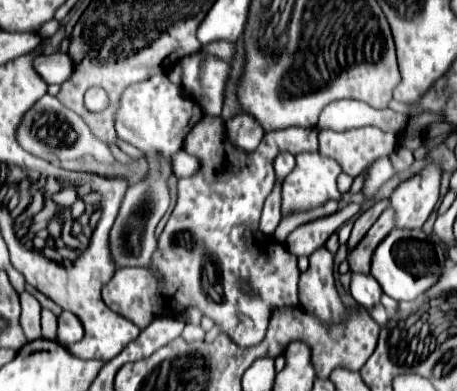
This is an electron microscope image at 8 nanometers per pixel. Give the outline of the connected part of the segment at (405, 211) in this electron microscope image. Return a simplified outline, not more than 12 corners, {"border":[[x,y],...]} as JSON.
{"border":[[441,169],[391,195],[397,229],[421,229],[439,201]]}

